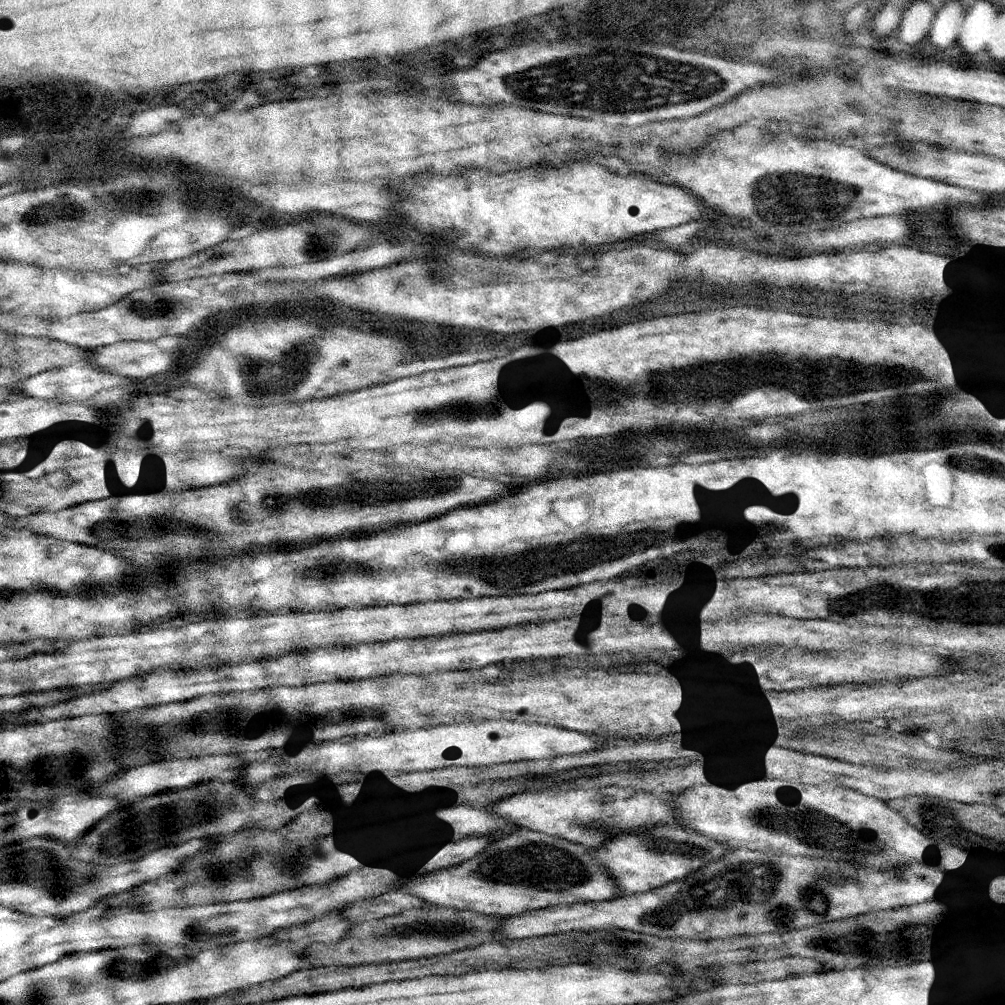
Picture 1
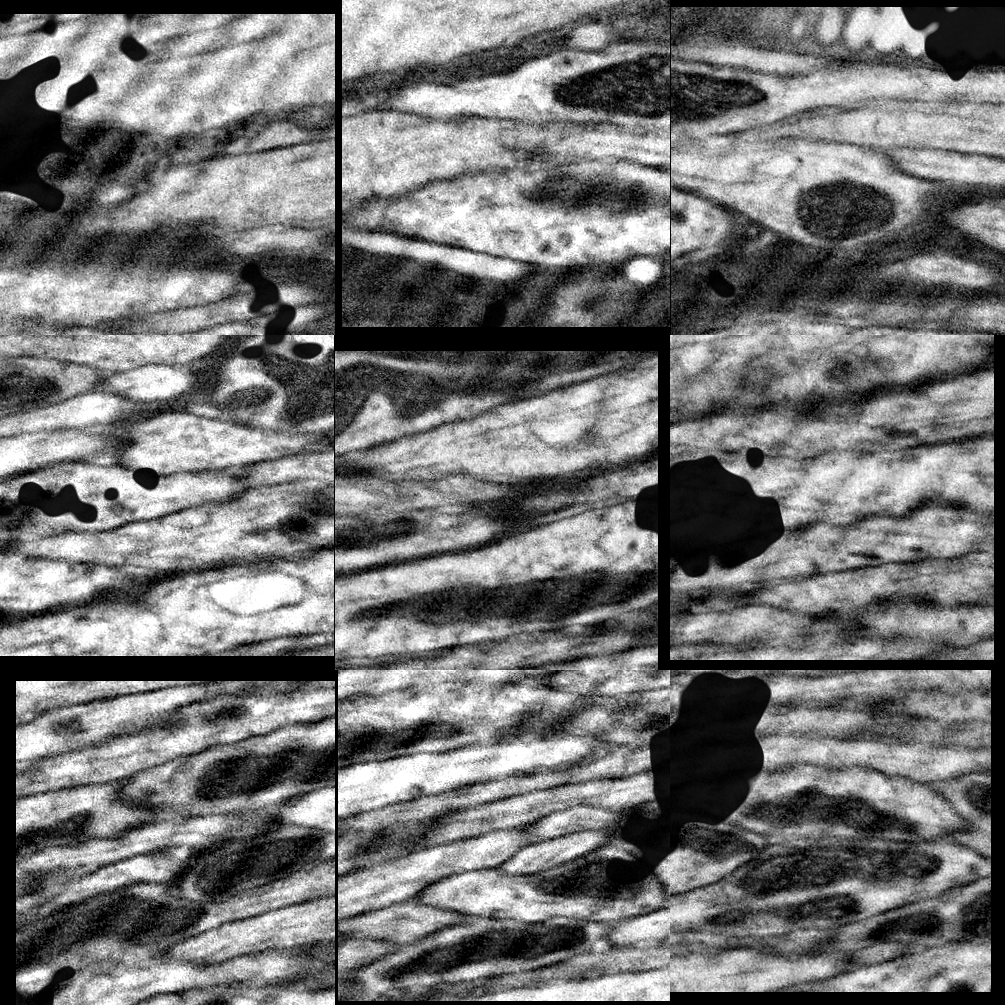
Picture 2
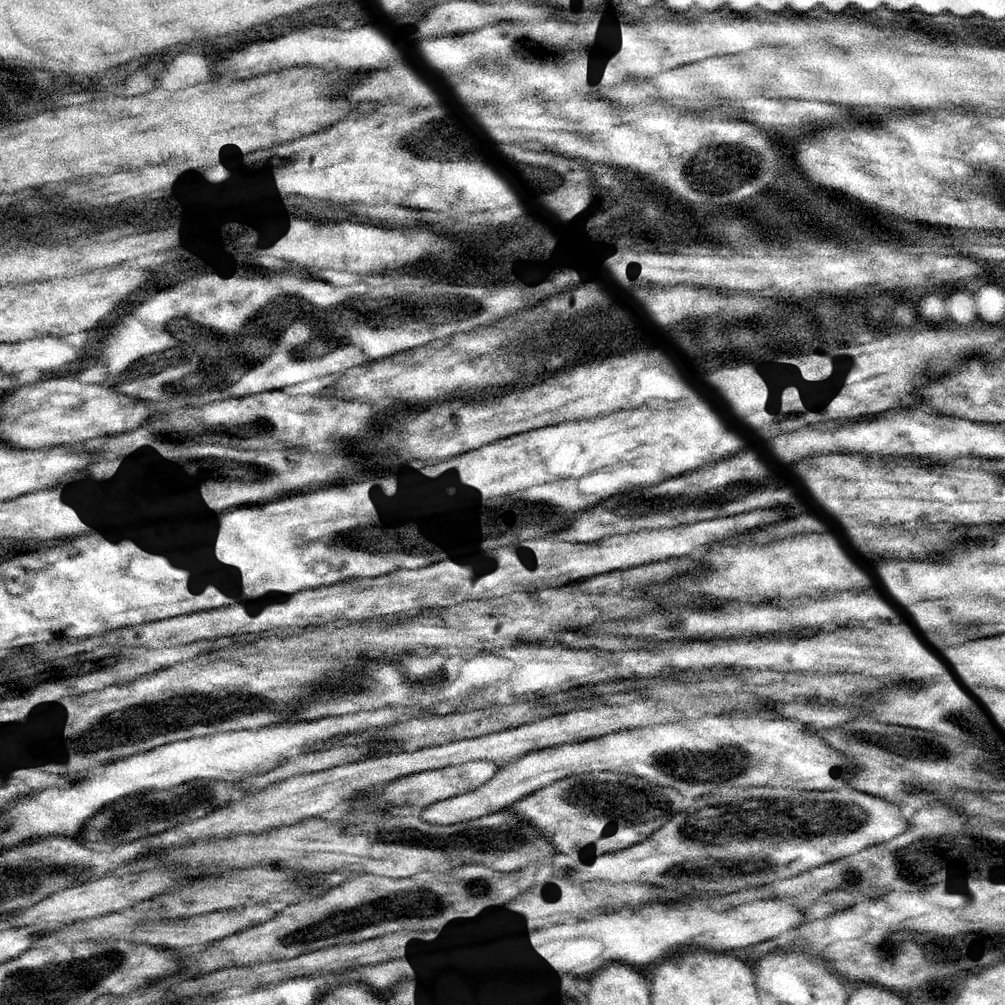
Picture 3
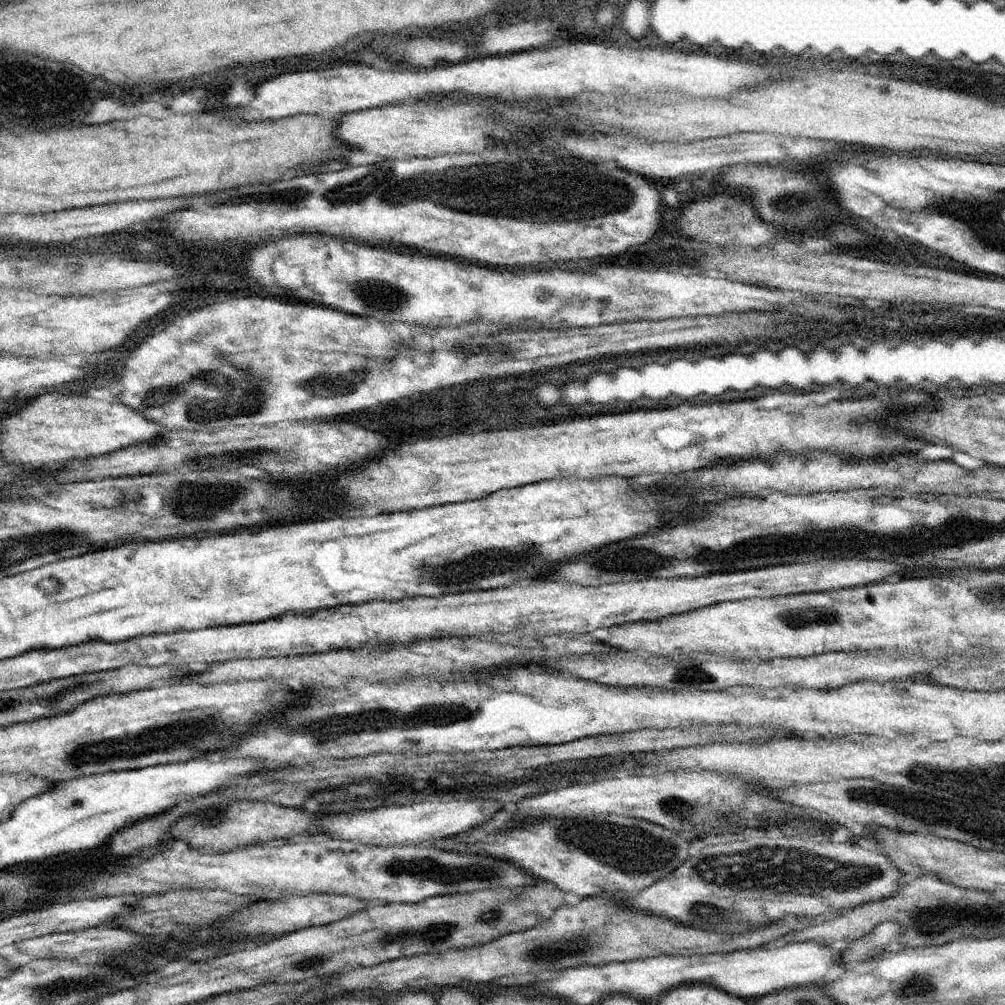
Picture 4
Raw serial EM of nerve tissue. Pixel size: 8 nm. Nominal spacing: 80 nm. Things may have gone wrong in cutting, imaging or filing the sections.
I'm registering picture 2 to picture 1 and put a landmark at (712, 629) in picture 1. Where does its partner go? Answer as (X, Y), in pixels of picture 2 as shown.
(764, 625)

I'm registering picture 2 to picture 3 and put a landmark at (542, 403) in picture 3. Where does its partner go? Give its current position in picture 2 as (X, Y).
(614, 478)

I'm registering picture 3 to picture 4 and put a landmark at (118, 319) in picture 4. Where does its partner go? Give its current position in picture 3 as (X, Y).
(77, 303)

